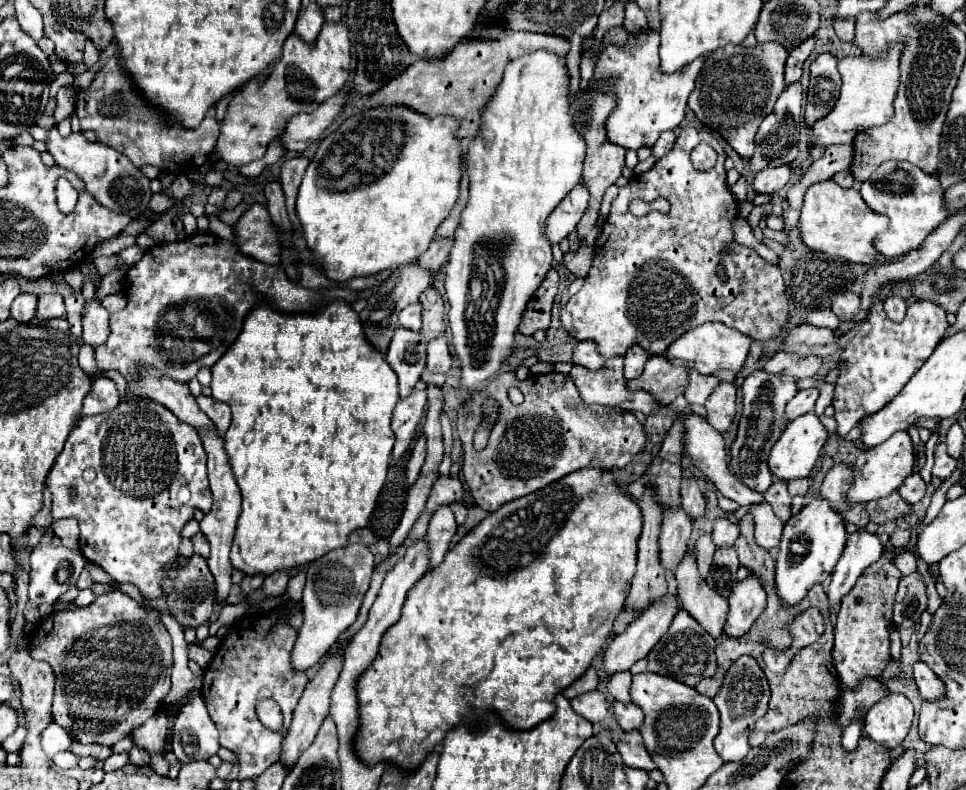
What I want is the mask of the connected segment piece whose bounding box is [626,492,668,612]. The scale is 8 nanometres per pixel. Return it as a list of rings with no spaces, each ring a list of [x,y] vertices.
[[[646,492],[644,498],[638,500],[638,504],[642,508],[642,514],[644,514],[644,528],[642,528],[642,536],[638,540],[636,576],[632,580],[632,588],[630,588],[630,594],[628,594],[628,600],[626,600],[626,608],[634,610],[634,612],[644,612],[652,600],[662,598],[666,594],[666,590],[668,590],[666,578],[664,578],[664,570],[662,570],[660,560],[658,560],[658,534],[660,534],[660,524],[662,524],[662,512],[660,512],[662,508],[656,502],[658,500],[650,492]]]

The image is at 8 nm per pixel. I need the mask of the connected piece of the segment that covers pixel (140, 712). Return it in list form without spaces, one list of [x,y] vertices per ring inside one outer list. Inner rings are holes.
[[[120,590],[94,598],[92,604],[70,612],[54,612],[42,618],[30,638],[30,654],[36,660],[46,660],[56,672],[56,692],[52,704],[52,720],[66,728],[80,744],[106,744],[114,746],[128,732],[142,726],[152,718],[162,700],[170,692],[170,668],[172,652],[166,652],[166,640],[170,638],[166,626],[160,622],[158,610],[146,610],[128,594]],[[82,732],[92,732],[90,738],[82,738]]]

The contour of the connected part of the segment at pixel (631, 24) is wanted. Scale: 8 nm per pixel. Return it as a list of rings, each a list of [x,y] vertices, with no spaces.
[[[628,2],[626,4],[623,26],[630,33],[640,33],[648,29],[646,15],[635,2]]]

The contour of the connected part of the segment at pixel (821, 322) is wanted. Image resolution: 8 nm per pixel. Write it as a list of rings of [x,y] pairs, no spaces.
[[[816,310],[816,312],[810,312],[808,322],[814,324],[814,326],[824,326],[824,328],[832,328],[832,330],[840,324],[838,318],[836,318],[830,310]]]

